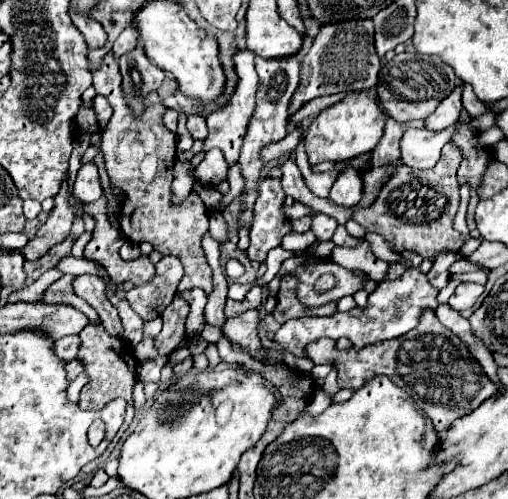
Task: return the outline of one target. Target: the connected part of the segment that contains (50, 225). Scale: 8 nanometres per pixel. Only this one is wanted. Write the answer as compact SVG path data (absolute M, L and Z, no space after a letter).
M63 183L59 195L55 197L55 209L51 211L45 225L37 231L37 235L23 247L23 255L27 261L41 259L51 247L65 241L71 233L71 225L75 219L75 209L81 209L81 203L75 203L73 195L67 189L67 183Z

